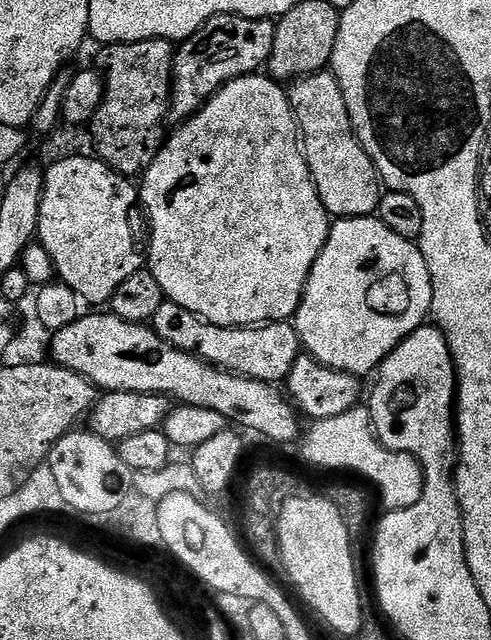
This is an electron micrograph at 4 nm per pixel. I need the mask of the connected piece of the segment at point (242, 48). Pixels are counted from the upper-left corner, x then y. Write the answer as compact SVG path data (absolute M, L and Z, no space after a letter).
M214 16L207 24L203 24L189 40L179 45L176 53L176 65L172 71L171 119L173 121L176 119L176 122L192 119L222 85L229 84L239 76L259 73L272 56L275 33L276 24L273 21L251 20L241 16Z

